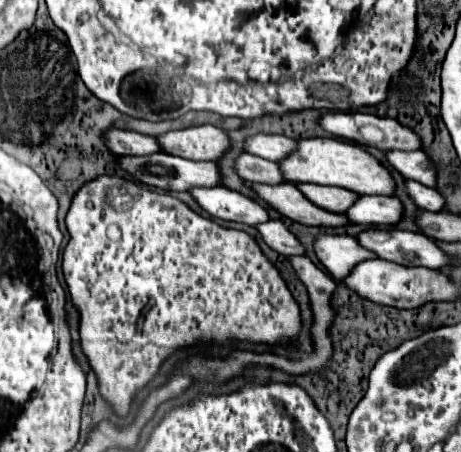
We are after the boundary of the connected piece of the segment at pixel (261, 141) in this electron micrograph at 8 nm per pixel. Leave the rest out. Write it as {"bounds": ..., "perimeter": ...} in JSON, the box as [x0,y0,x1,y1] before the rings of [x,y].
{"bounds":[246,135,298,161],"perimeter":[[[252,135],[246,139],[246,151],[260,155],[270,161],[282,161],[282,157],[290,157],[298,141],[282,137],[282,135]]]}

